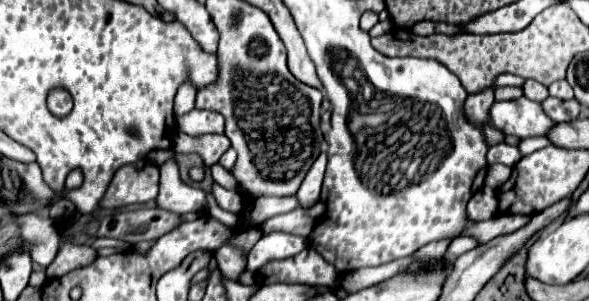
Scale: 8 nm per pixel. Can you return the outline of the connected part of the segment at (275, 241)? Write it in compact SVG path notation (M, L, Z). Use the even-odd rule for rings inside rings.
M271 232L261 236L261 240L253 246L249 252L249 262L246 270L241 274L239 282L242 284L255 283L257 270L273 260L285 260L295 254L299 254L303 248L307 248L307 240L301 236L285 234L285 232Z

